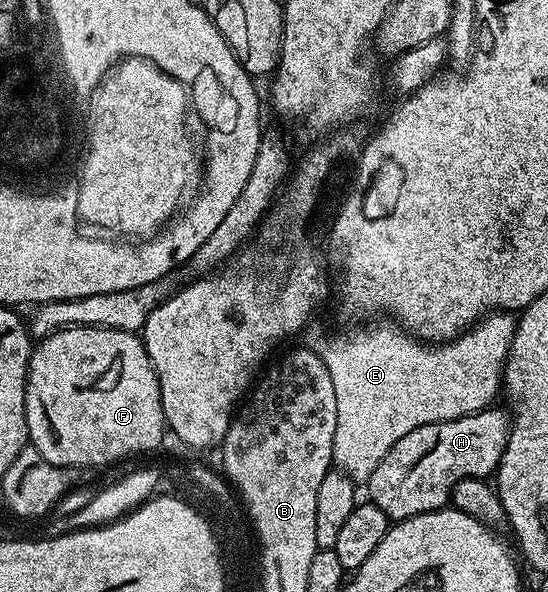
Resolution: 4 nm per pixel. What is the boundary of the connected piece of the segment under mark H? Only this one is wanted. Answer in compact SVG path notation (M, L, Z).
M490 408L480 410L471 416L463 416L459 420L443 420L435 424L423 424L423 428L415 428L415 432L407 432L395 446L380 460L379 466L372 472L367 483L368 501L373 502L391 520L400 520L426 514L450 505L455 484L464 478L488 479L496 471L509 439L509 423L504 409Z

